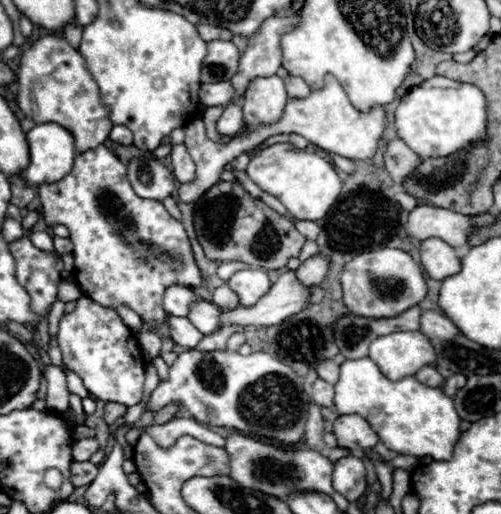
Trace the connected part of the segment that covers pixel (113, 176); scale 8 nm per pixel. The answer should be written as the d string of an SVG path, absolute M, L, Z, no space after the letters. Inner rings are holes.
M101 144L93 150L77 154L73 170L65 178L55 184L39 186L39 198L47 226L63 224L69 228L69 238L75 244L75 280L85 296L97 304L103 304L105 308L125 304L127 308L135 310L143 322L157 328L167 318L163 312L163 292L167 290L167 284L183 284L191 288L203 284L183 224L175 220L159 200L145 200L135 194L127 180L125 164L107 146Z

